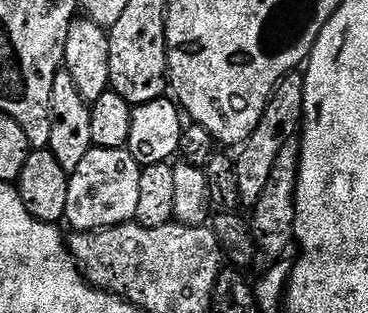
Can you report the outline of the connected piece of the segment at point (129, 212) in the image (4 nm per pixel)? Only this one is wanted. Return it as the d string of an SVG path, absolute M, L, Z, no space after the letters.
M94 146L83 156L83 160L75 167L75 172L70 174L67 184L67 212L64 221L69 222L69 230L84 232L87 230L106 230L112 226L124 226L132 223L137 216L139 208L139 176L143 167L131 156L126 148L99 148Z

